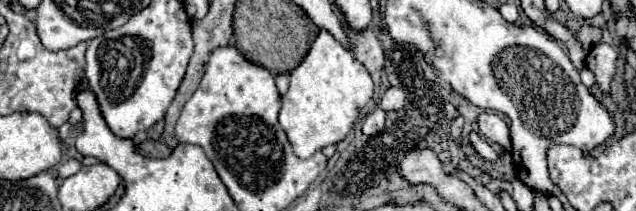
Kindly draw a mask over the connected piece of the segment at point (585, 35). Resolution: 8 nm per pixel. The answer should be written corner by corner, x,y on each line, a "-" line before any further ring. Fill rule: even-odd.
584,25
584,27
576,33
576,41
582,45
584,51
590,51
590,49
600,41
600,29
598,29
598,27

